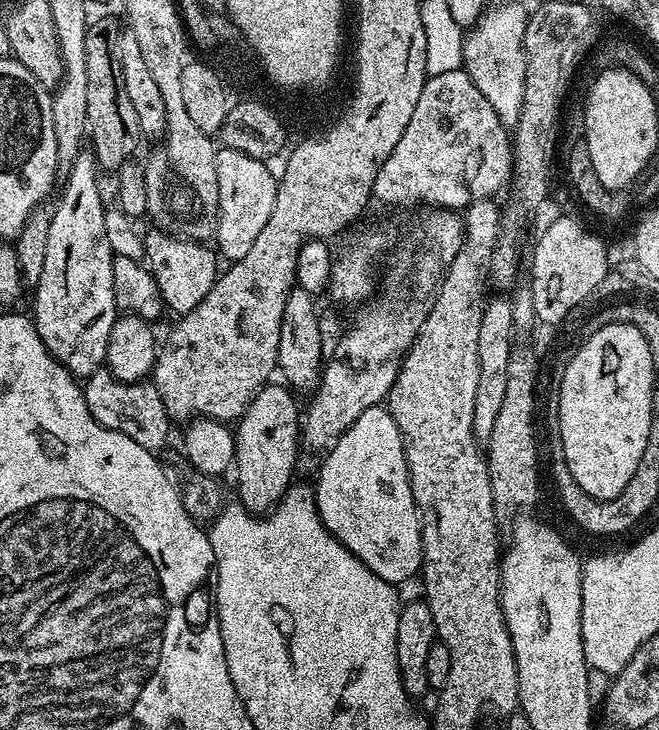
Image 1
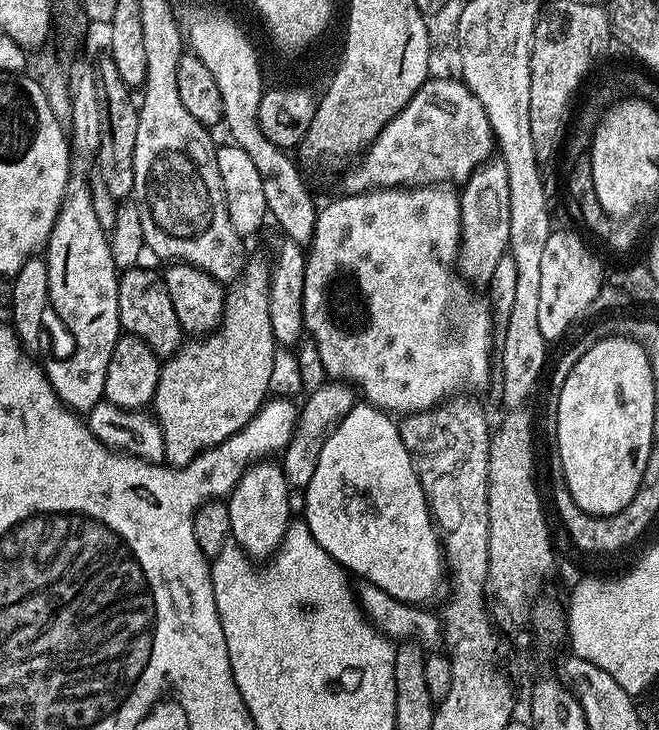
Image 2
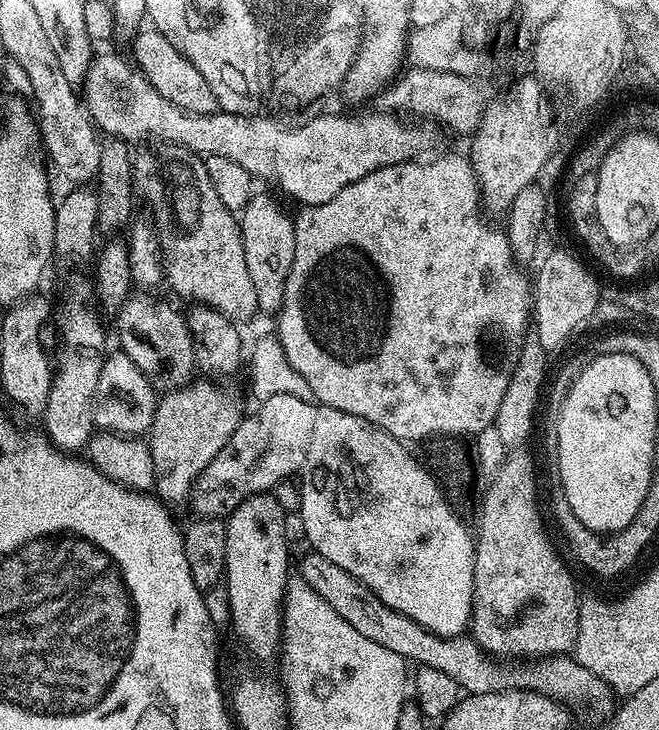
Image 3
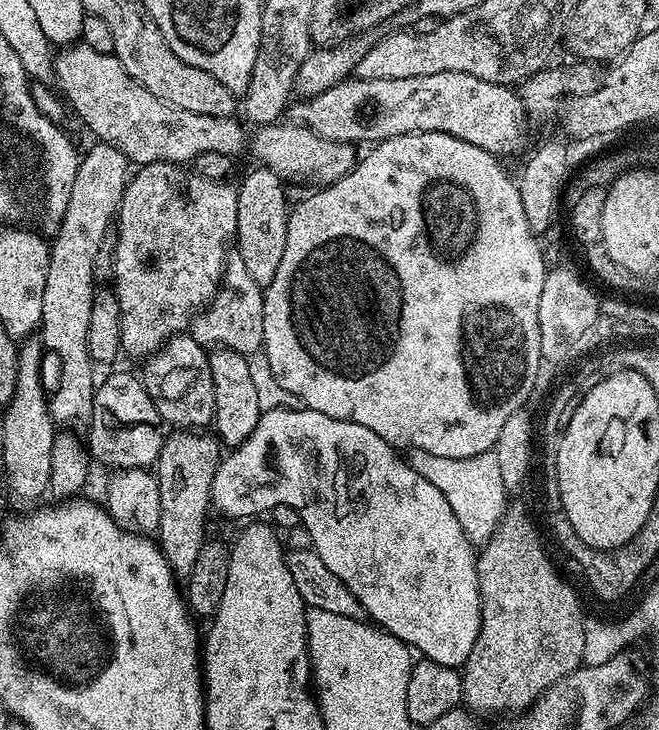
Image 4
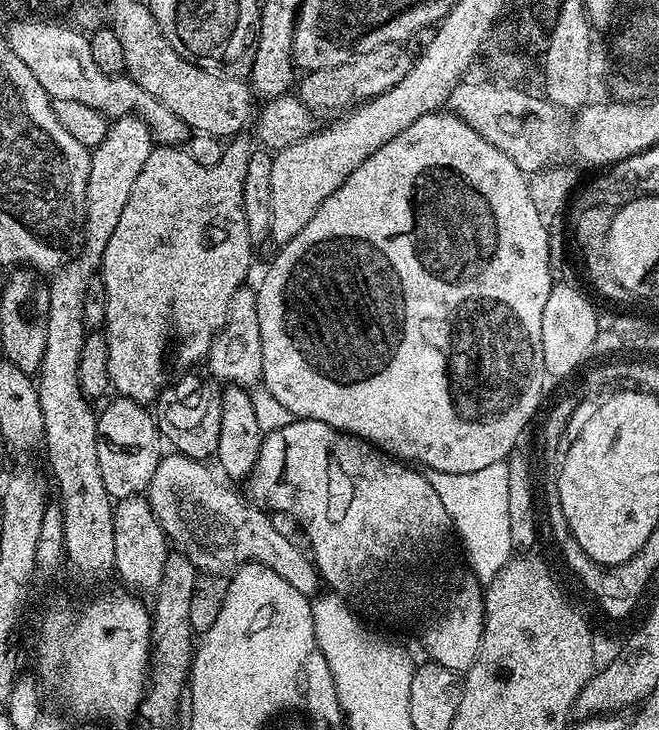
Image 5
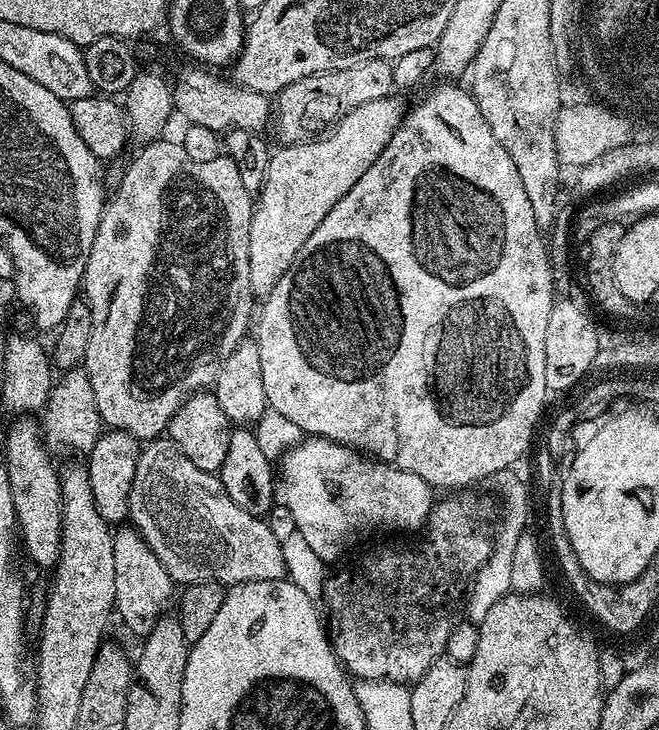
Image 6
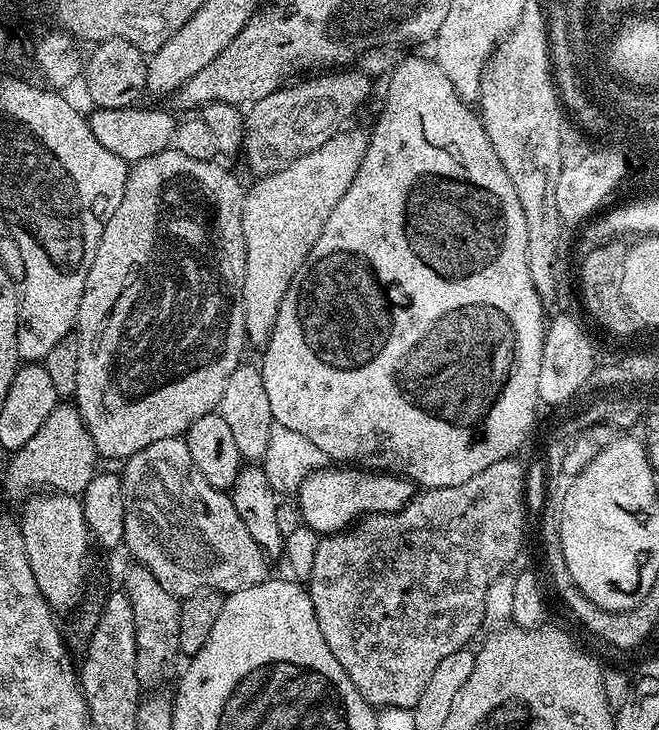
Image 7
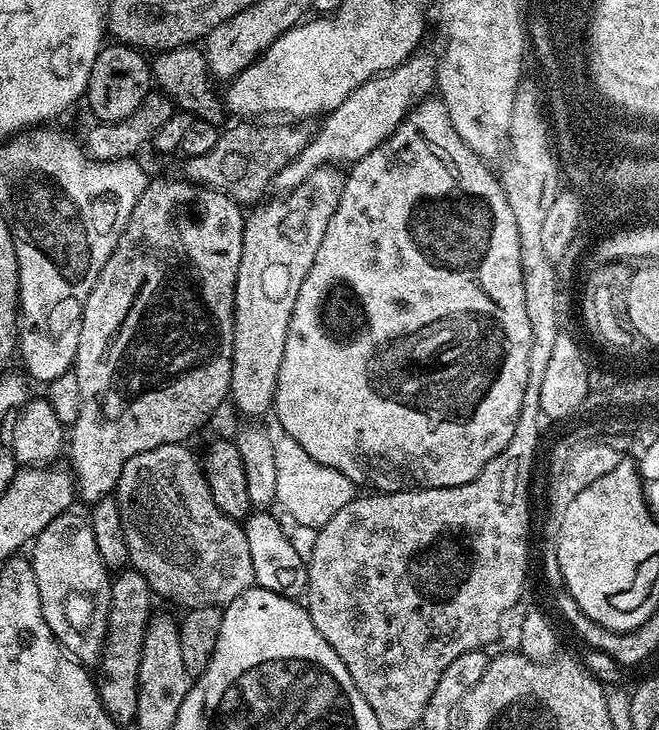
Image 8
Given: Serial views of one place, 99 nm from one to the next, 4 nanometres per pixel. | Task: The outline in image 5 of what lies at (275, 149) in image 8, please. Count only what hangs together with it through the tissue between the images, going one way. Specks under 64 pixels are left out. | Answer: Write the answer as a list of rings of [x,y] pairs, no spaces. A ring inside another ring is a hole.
[[[387,44],[378,46],[378,50],[369,50],[367,54],[358,54],[350,58],[350,62],[342,62],[342,66],[330,66],[322,70],[307,73],[299,81],[298,95],[307,108],[313,113],[336,112],[339,108],[348,110],[357,102],[372,100],[378,94],[398,86],[402,78],[410,70],[414,56],[404,44]]]

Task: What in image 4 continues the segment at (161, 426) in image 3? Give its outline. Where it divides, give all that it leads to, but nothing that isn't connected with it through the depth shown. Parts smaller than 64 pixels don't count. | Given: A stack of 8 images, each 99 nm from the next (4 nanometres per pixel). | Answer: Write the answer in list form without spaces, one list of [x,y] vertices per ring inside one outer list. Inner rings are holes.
[[[176,430],[165,435],[164,445],[154,465],[160,491],[160,527],[158,543],[161,552],[177,578],[186,578],[194,570],[198,550],[205,543],[204,518],[210,513],[212,483],[222,459],[222,445],[215,435],[204,430]]]

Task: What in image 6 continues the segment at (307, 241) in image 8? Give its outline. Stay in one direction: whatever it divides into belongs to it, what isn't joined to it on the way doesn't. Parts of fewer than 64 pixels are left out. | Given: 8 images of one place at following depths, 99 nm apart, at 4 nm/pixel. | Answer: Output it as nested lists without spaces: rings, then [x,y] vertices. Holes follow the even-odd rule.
[[[389,94],[374,98],[374,102],[362,102],[362,106],[354,106],[350,114],[342,117],[327,132],[300,144],[284,144],[269,155],[266,178],[255,197],[250,218],[250,286],[257,297],[267,296],[278,278],[286,274],[298,250],[306,246],[306,238],[318,230],[318,222],[322,222],[322,218],[326,218],[326,214],[330,214],[330,210],[334,210],[334,206],[346,198],[350,186],[354,186],[354,182],[358,182],[358,178],[362,178],[362,174],[374,166],[374,158],[386,150],[390,138],[406,115],[405,105],[400,105],[394,97]]]

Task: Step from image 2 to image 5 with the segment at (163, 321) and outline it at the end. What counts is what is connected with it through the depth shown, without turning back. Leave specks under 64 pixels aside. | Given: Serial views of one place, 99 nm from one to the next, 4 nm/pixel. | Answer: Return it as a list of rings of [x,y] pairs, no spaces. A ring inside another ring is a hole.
[[[196,374],[181,375],[177,388],[169,386],[160,393],[154,404],[154,415],[161,437],[167,443],[169,440],[179,455],[188,456],[191,460],[207,461],[215,457],[218,446],[218,430],[222,422],[222,388],[211,379],[203,380],[200,376],[192,375]]]

